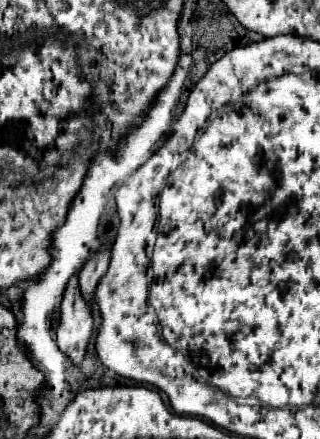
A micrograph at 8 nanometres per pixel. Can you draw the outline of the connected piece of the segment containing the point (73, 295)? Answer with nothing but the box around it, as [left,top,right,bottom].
[56,276,92,366]

